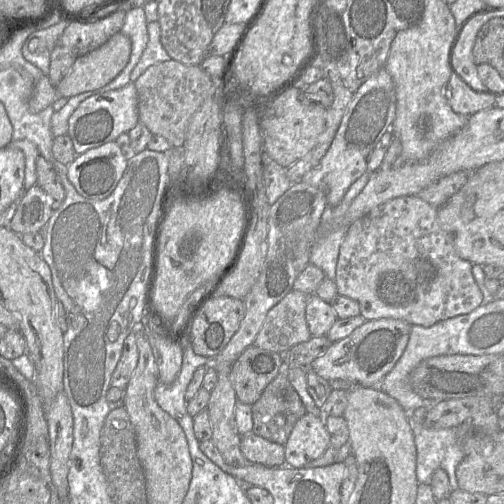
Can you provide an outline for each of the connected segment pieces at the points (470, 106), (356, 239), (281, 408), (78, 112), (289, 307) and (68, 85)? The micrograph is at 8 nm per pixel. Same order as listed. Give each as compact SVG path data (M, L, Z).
M452 71L448 84L445 86L445 97L455 113L465 116L491 108L495 104L493 93L474 91L454 71Z
M403 196L379 205L349 226L340 246L335 282L338 295L356 300L366 321L393 318L431 327L483 304L472 266L459 257L441 228L437 208L418 196Z
M281 372L251 405L252 432L271 442L284 445L296 422L306 409L285 372Z
M134 82L124 87L92 95L82 101L68 120L67 135L77 155L96 148L129 132L139 122L138 94Z
M291 290L268 311L252 345L277 353L285 353L295 345L309 340L312 335L305 317L308 297L308 294Z
M119 31L97 49L78 57L56 86L57 92L70 98L105 86L125 68L130 54L131 41Z

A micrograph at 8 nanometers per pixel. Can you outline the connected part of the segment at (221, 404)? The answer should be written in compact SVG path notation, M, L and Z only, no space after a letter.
M217 372L217 383L215 388L210 392L210 398L207 405L207 410L209 412L209 418L211 422L212 427L212 438L211 441L215 444L215 446L218 448L220 453L222 454L224 460L232 466L240 467L240 466L246 466L250 464L255 464L249 462L243 455L243 453L240 450L240 442L241 442L241 436L237 430L236 422L235 422L235 404L237 401L236 398L236 392L232 386L232 383L230 382L230 372Z

